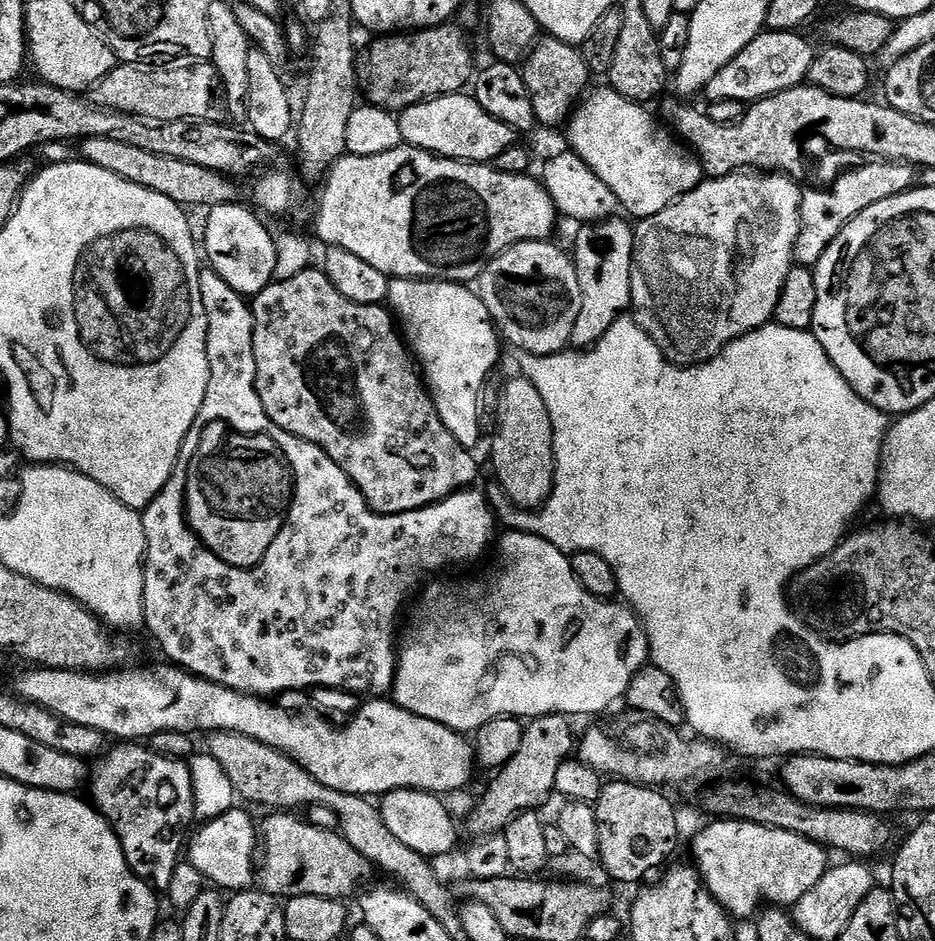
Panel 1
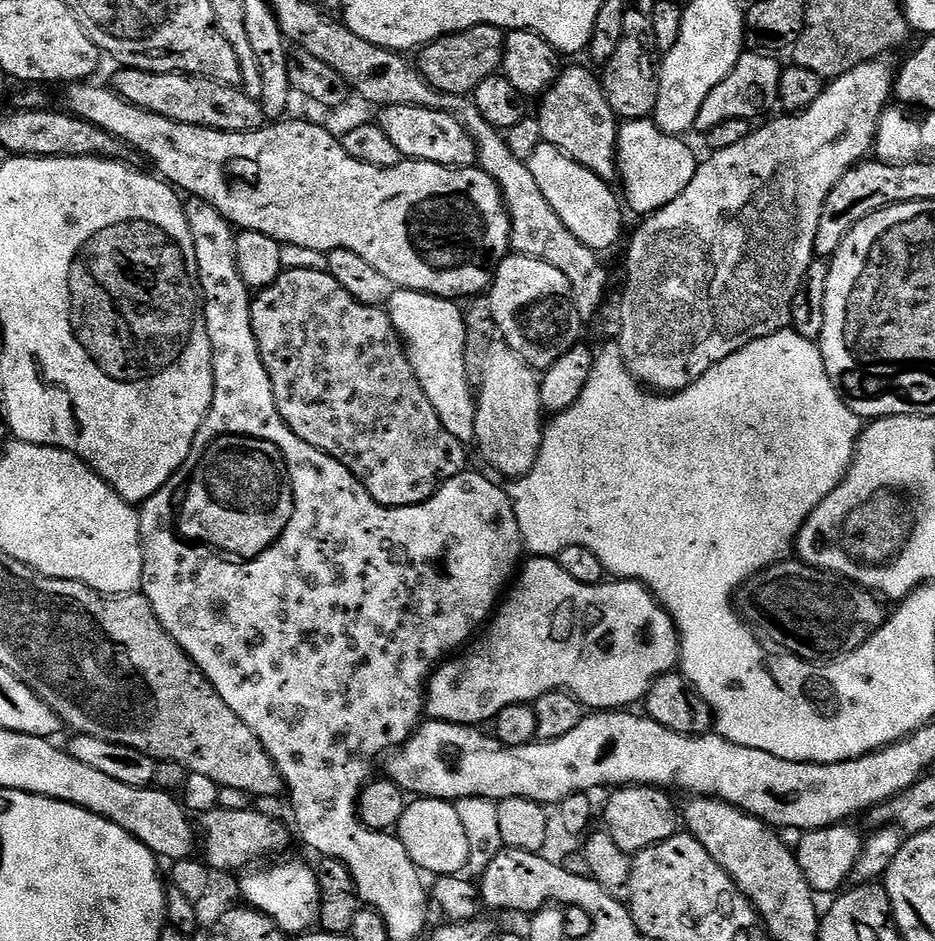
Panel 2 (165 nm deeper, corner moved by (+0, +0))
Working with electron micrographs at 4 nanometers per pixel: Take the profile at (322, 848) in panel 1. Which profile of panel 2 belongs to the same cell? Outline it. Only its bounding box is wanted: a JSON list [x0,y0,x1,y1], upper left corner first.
[198,806,288,873]

